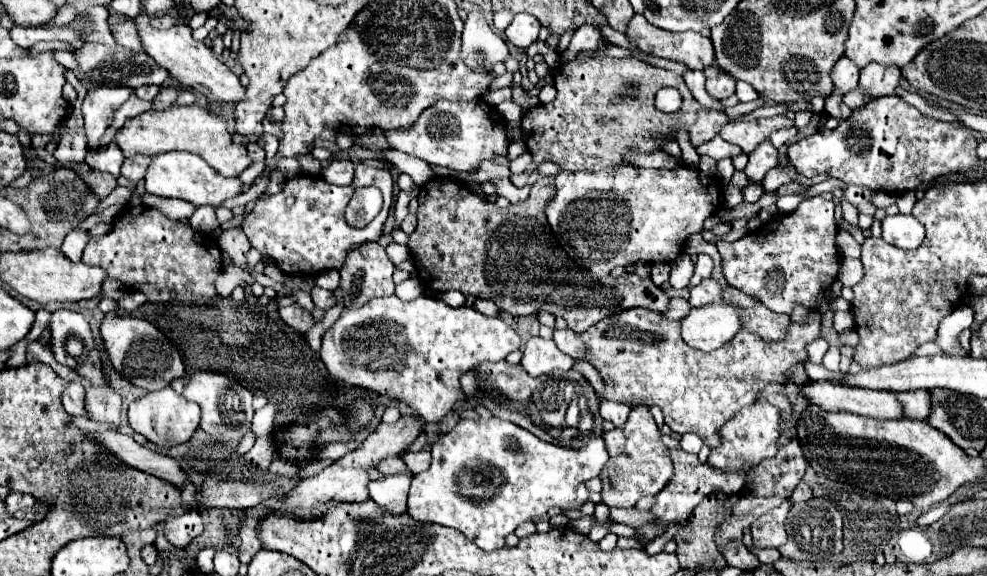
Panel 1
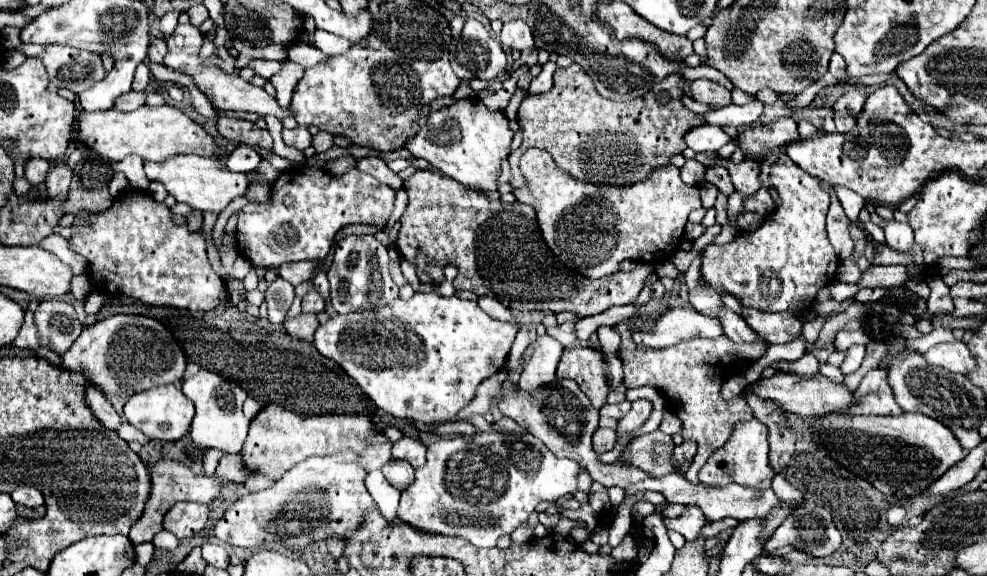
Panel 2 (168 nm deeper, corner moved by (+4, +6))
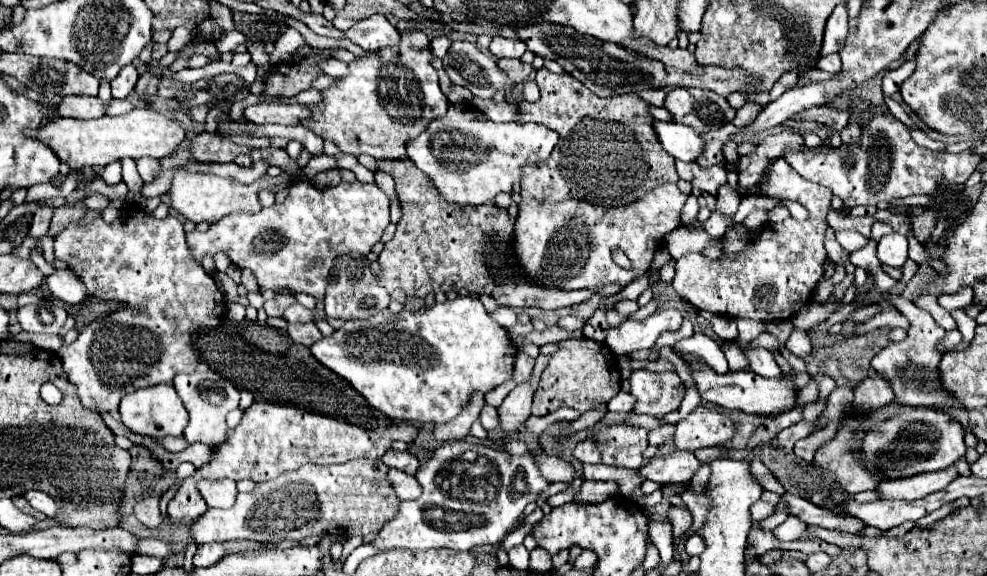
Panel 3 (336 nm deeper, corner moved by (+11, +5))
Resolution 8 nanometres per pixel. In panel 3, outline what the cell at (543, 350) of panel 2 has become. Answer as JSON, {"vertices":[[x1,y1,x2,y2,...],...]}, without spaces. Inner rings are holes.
{"vertices":[[532,379,518,383,508,397,504,399,504,403,498,407,498,415,500,415,500,427,510,435,512,431,520,429,526,419,530,417,530,409,532,409,532,397,534,397,536,389,532,387]]}

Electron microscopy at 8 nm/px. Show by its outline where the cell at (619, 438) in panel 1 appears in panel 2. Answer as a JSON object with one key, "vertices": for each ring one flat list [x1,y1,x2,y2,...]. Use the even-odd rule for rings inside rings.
{"vertices":[[597,428,595,434,593,434,593,450,597,454,609,452,609,450,613,450,615,440,617,440,617,436,615,436,613,430,609,430,609,428]]}

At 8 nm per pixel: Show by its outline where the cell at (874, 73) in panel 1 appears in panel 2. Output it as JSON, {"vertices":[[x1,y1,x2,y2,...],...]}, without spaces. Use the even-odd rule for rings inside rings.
{"vertices":[[851,88,847,94,843,94,835,104,833,104,833,110,835,114,839,116,857,116,861,110,863,110,863,104,865,104,865,94,859,90,859,88]]}

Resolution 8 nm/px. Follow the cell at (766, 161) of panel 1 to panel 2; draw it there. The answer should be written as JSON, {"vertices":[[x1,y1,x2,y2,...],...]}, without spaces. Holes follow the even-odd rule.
{"vertices":[[719,159,712,165,725,166,731,174,731,182,735,190,743,196,753,196,759,190,759,168,761,164,757,160,743,160,739,164,733,164,730,159]]}

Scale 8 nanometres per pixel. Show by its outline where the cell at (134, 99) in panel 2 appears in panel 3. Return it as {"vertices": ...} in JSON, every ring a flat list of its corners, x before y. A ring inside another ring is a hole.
{"vertices":[[98,95,96,97,64,97,58,107,58,117,78,117,78,119,98,119,106,113,106,105]]}

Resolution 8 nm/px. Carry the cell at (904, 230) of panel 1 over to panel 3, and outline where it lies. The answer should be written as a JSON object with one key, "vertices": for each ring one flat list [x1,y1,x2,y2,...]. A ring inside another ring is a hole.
{"vertices":[[890,233,884,235,878,241,878,259,882,265,902,267,908,259,908,241,902,233]]}

